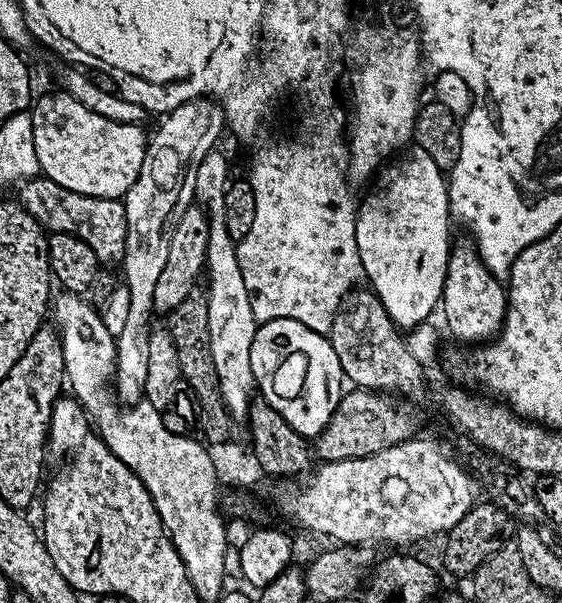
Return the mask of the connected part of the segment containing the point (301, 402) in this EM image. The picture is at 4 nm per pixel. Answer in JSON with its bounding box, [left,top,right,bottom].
[250,318,346,438]

